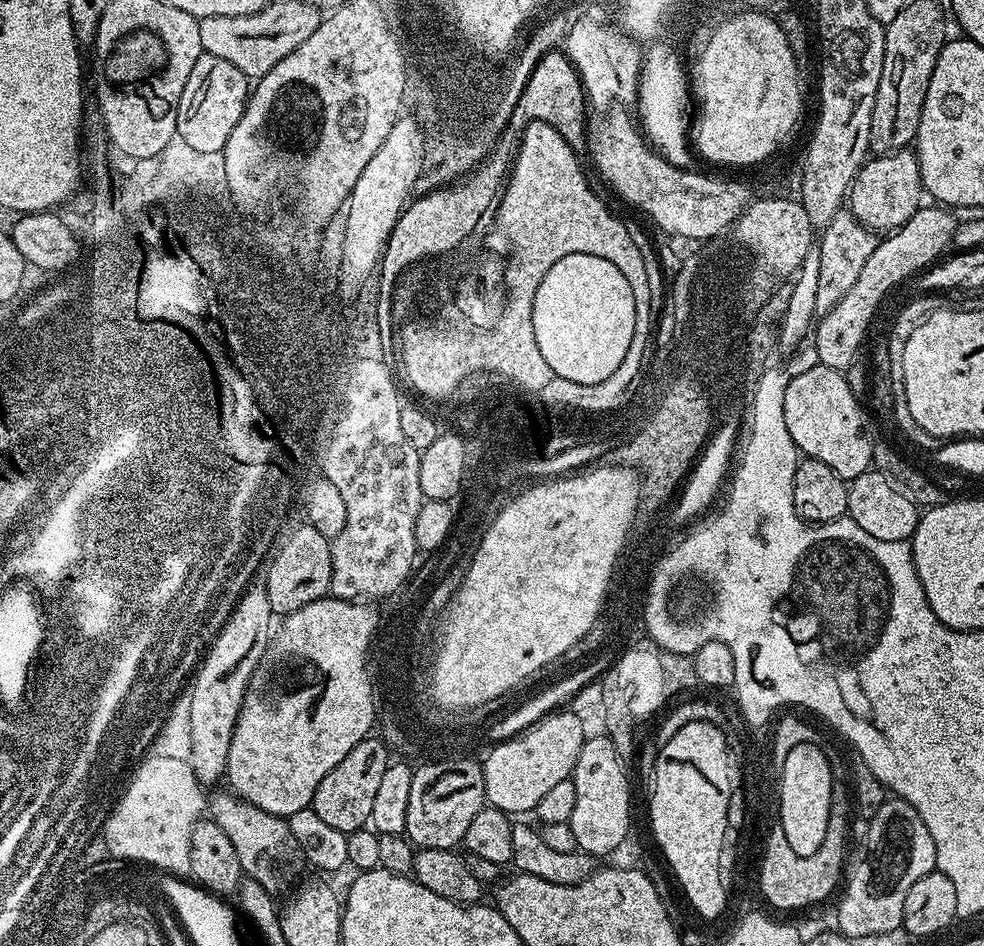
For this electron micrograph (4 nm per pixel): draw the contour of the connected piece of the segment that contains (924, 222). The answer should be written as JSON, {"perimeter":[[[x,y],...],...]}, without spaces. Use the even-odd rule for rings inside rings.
{"perimeter":[[[921,206],[903,226],[895,229],[891,234],[885,235],[888,237],[885,240],[883,237],[877,243],[874,254],[870,254],[870,258],[866,258],[866,266],[862,266],[862,274],[858,274],[858,282],[854,282],[854,286],[850,286],[846,298],[839,300],[830,311],[819,317],[814,328],[814,336],[816,334],[815,359],[819,363],[830,362],[830,346],[865,347],[866,340],[858,340],[858,338],[866,338],[869,335],[868,327],[871,326],[872,319],[877,319],[877,301],[880,299],[880,293],[884,292],[889,285],[901,287],[905,283],[904,279],[911,272],[923,273],[949,251],[950,245],[953,243],[957,221],[947,207],[932,207],[936,208]]]}

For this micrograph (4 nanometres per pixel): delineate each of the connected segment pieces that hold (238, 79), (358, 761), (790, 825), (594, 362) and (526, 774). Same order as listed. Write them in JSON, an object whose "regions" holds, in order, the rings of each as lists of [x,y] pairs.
{"regions":[[[[201,52],[182,90],[182,102],[178,102],[177,137],[191,148],[205,151],[213,151],[220,144],[226,144],[230,130],[234,130],[234,126],[238,126],[238,118],[242,118],[249,95],[249,77],[244,76],[238,66],[230,66],[226,58],[214,58],[214,54]]],[[[366,738],[334,766],[318,782],[318,790],[314,794],[310,807],[322,822],[329,826],[334,826],[334,830],[342,830],[349,834],[358,829],[365,827],[370,821],[370,810],[374,810],[374,794],[378,791],[378,785],[382,774],[386,774],[390,763],[390,749],[387,744],[380,738]]],[[[819,743],[800,744],[790,750],[779,774],[780,807],[778,822],[784,831],[790,850],[799,856],[809,856],[822,846],[830,818],[832,801],[832,764]]],[[[566,254],[540,280],[533,300],[534,338],[554,375],[582,384],[609,378],[633,351],[636,299],[630,282],[606,258]]],[[[570,710],[549,712],[547,716],[534,722],[533,725],[522,730],[516,736],[512,736],[508,740],[501,740],[495,746],[492,746],[494,748],[489,750],[488,757],[482,760],[484,794],[491,807],[509,814],[515,814],[515,812],[531,813],[538,806],[538,801],[557,782],[562,782],[571,777],[574,766],[578,762],[578,754],[582,750],[586,739],[586,731],[584,732],[583,722],[574,713],[568,711]]]]}

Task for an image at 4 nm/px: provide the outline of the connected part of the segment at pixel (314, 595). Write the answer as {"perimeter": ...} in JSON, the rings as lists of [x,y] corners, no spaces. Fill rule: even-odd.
{"perimeter":[[[307,522],[301,524],[301,528],[294,529],[288,537],[284,536],[279,541],[278,547],[271,553],[266,564],[266,571],[271,575],[269,592],[274,605],[273,610],[280,618],[288,617],[290,613],[298,611],[315,600],[325,599],[331,589],[331,543],[328,538],[320,538],[320,533],[314,530],[312,524]]]}

